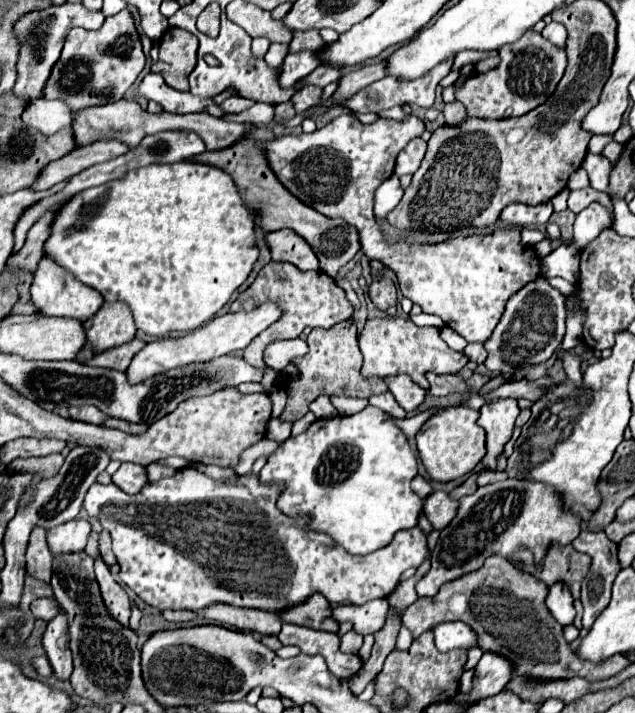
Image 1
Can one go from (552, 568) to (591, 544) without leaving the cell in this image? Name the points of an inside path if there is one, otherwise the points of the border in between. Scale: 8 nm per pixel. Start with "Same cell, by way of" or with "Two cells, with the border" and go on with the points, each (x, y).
Two cells, with the border (572, 545), (577, 551), (586, 553), (591, 557), (590, 571), (581, 585), (581, 599)

